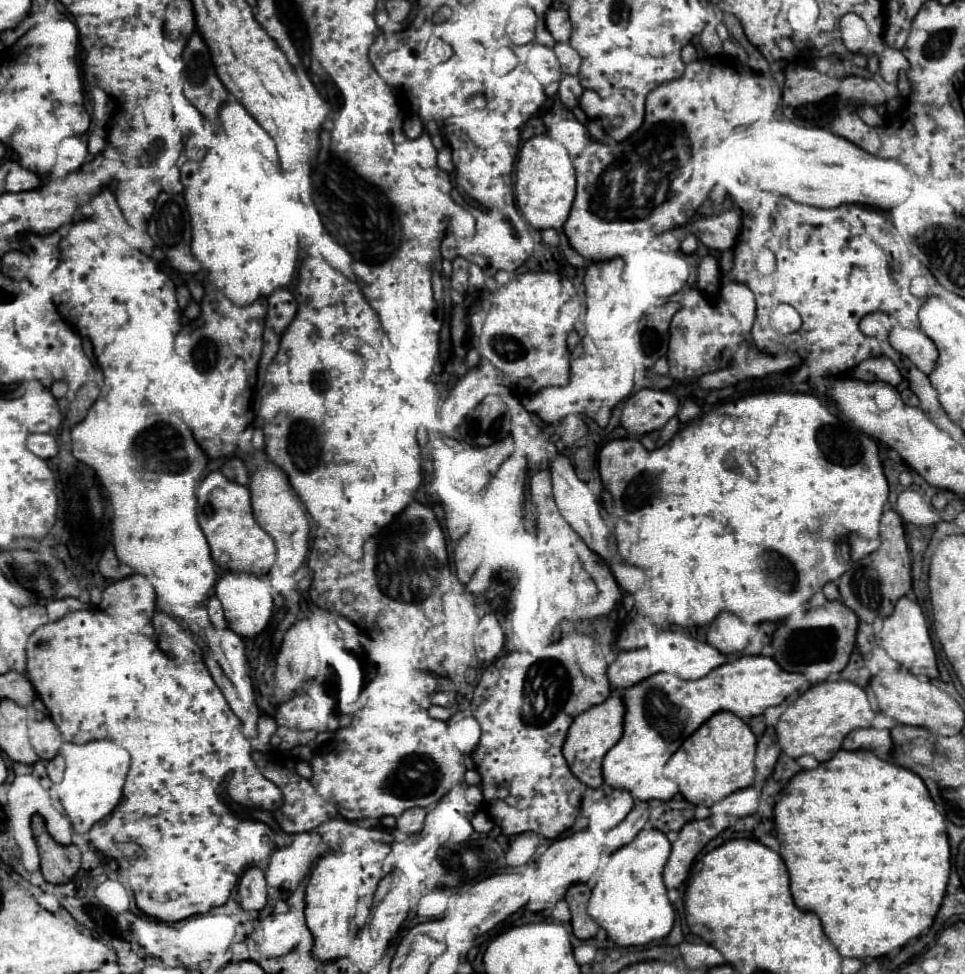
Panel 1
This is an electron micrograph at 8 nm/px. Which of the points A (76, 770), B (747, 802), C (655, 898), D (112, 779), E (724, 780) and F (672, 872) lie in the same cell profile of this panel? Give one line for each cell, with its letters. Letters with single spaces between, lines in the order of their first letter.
A D
B
C
E
F

